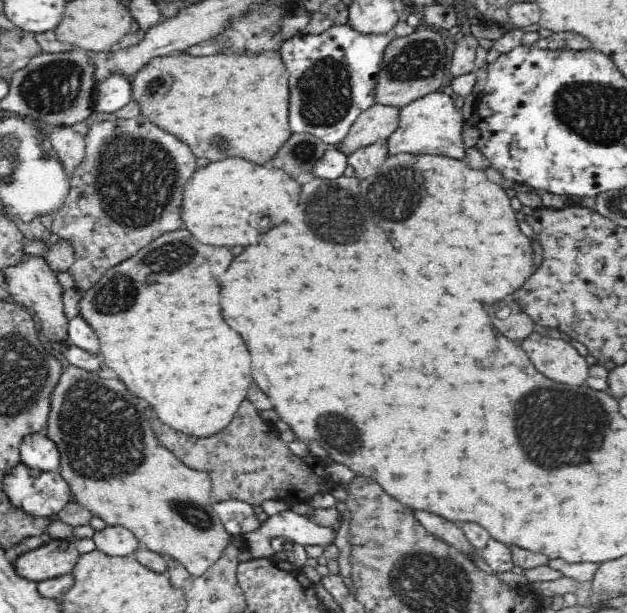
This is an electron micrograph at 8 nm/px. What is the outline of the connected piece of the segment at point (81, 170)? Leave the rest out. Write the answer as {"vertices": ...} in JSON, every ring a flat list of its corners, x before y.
{"vertices":[[141,114,129,119,96,121,85,136,85,155,71,174,71,186,62,208,44,215,41,221,52,237,69,240,74,247,75,263,68,273,74,277,74,287,81,292,92,288,104,272,151,243,164,232,184,226,182,222,182,192,196,170,196,156,188,144,170,132,150,123]]}

